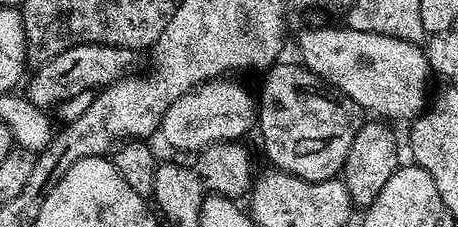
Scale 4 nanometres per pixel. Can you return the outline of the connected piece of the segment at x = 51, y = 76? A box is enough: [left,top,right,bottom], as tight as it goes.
[28,45,135,111]

